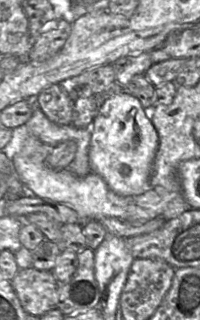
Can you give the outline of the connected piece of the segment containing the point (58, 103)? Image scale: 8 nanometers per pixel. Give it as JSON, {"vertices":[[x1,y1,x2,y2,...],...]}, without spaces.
{"vertices":[[59,84,43,89,36,96,36,104,50,121,72,125,74,101]]}

